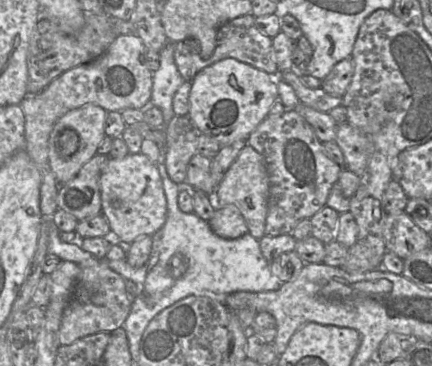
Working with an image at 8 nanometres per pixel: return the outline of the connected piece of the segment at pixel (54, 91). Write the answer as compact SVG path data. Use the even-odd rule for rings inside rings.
M118 35L102 56L87 64L65 71L42 91L36 94L28 94L19 104L25 116L26 151L41 175L40 210L42 215L53 216L58 209L58 193L61 185L58 184L48 159L49 136L56 121L68 111L87 103L98 105L107 112L120 112L127 108L144 110L151 104L150 97L154 73L148 67L146 52L147 48L138 36Z

